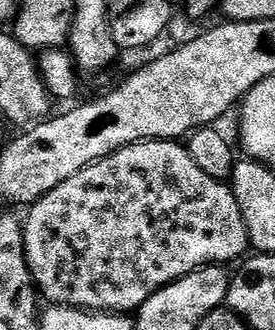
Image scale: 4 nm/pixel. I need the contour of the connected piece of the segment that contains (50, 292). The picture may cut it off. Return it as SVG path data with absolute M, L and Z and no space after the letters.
M178 140L137 142L124 147L123 150L117 150L112 156L108 156L104 160L84 168L84 172L72 176L72 180L64 180L64 184L52 188L52 192L48 192L40 201L29 207L27 214L30 215L24 218L22 235L24 236L26 263L34 285L45 301L47 298L47 303L56 306L71 306L74 310L112 314L137 312L144 304L144 300L148 300L148 296L152 296L160 288L171 286L173 282L188 276L193 270L202 270L205 266L231 264L230 262L234 261L237 263L251 249L248 228L244 224L244 216L240 216L240 208L236 204L233 189L226 182L216 180L212 176L208 176L208 172L202 171L192 160L190 153L186 151L185 145Z

